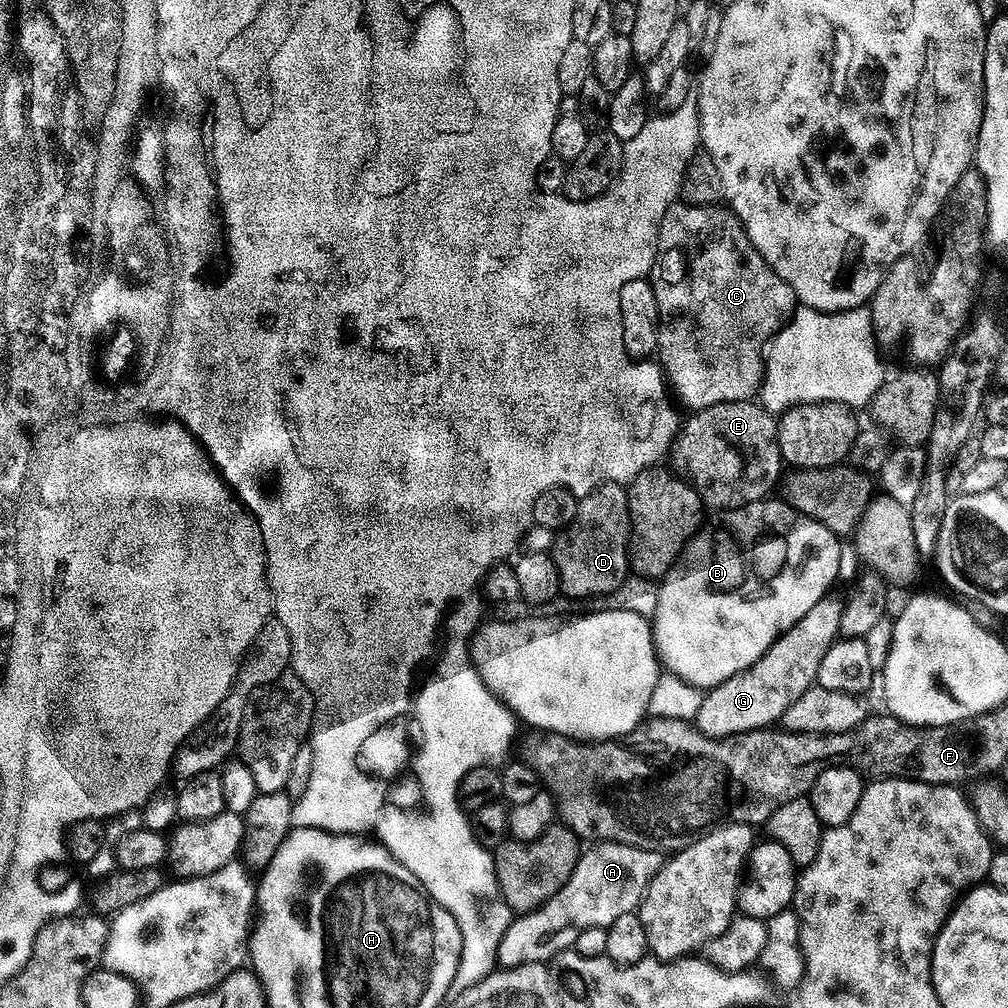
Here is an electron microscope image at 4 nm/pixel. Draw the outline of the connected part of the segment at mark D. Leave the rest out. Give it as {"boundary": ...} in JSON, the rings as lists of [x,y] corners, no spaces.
{"boundary":[[[599,484],[590,494],[579,497],[577,516],[571,524],[556,532],[556,541],[552,543],[550,553],[555,577],[559,581],[559,591],[565,592],[572,600],[592,600],[595,596],[607,598],[630,575],[628,562],[628,539],[632,536],[628,490],[623,484]]]}

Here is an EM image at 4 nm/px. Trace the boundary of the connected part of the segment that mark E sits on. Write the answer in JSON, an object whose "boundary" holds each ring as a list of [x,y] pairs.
{"boundary":[[[755,399],[738,402],[722,402],[718,406],[702,408],[691,413],[692,416],[680,425],[680,432],[672,443],[670,453],[671,467],[683,476],[696,492],[708,510],[727,510],[740,508],[743,504],[753,504],[773,495],[772,487],[782,480],[782,461],[778,446],[778,420],[763,404]]]}

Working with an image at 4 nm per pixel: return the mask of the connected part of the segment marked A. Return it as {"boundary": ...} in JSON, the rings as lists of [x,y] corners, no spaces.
{"boundary":[[[613,840],[593,843],[585,847],[580,855],[576,857],[576,865],[570,874],[570,878],[540,908],[532,912],[525,912],[517,915],[513,919],[511,926],[502,934],[502,942],[498,942],[495,963],[503,968],[517,968],[523,964],[543,964],[559,957],[561,952],[571,949],[576,933],[584,928],[598,926],[608,928],[614,922],[614,918],[619,918],[627,912],[636,912],[639,909],[640,901],[644,899],[644,892],[648,884],[654,878],[654,874],[660,869],[662,863],[661,853],[642,850],[634,846],[619,844]]]}

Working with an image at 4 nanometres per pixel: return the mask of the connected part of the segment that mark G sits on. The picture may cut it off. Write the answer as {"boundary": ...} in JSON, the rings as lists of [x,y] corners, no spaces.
{"boundary":[[[824,596],[808,613],[798,618],[790,630],[780,633],[766,654],[758,658],[758,662],[734,674],[734,678],[726,678],[726,682],[707,689],[702,706],[698,706],[698,714],[694,718],[696,731],[709,740],[725,740],[728,736],[775,725],[775,720],[776,723],[783,721],[790,705],[817,683],[819,662],[828,647],[840,636],[842,604],[834,596]]]}

